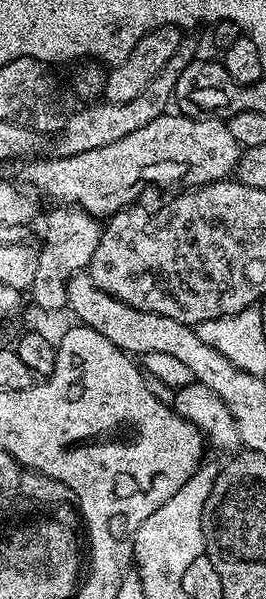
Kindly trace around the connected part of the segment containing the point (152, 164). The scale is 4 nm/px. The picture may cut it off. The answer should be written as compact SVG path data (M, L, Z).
M166 112L144 124L130 135L101 148L94 148L79 155L41 158L38 162L29 160L24 163L21 178L26 187L34 186L38 195L50 198L51 203L62 207L77 207L98 220L108 219L110 214L117 214L127 206L132 206L148 186L177 186L192 188L206 186L212 182L224 182L237 169L243 147L231 136L228 125L217 116L190 116L188 113L173 114Z

